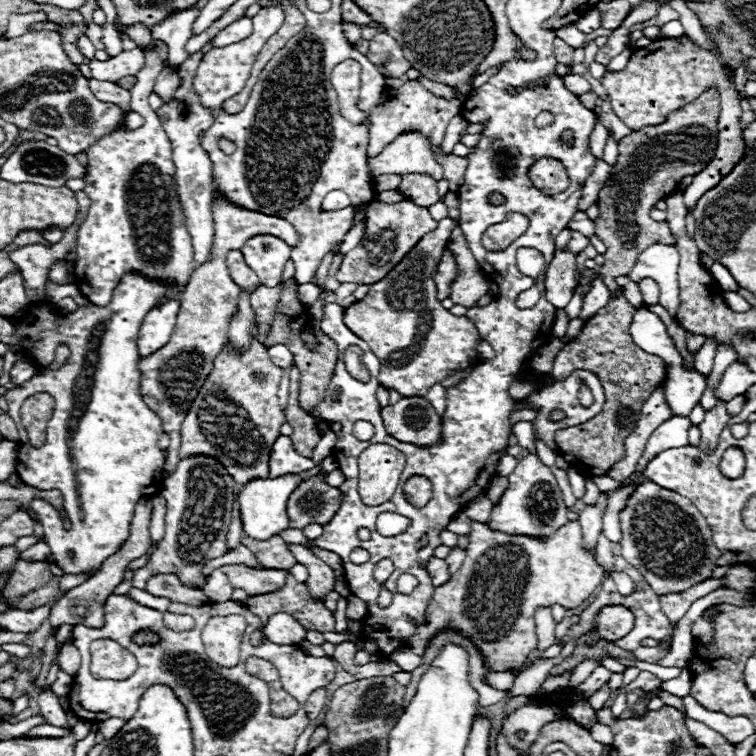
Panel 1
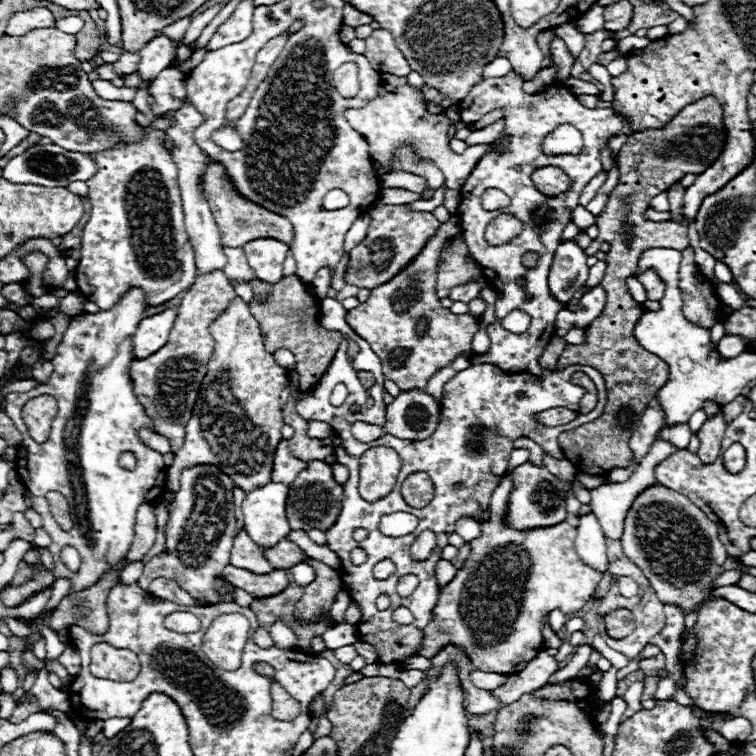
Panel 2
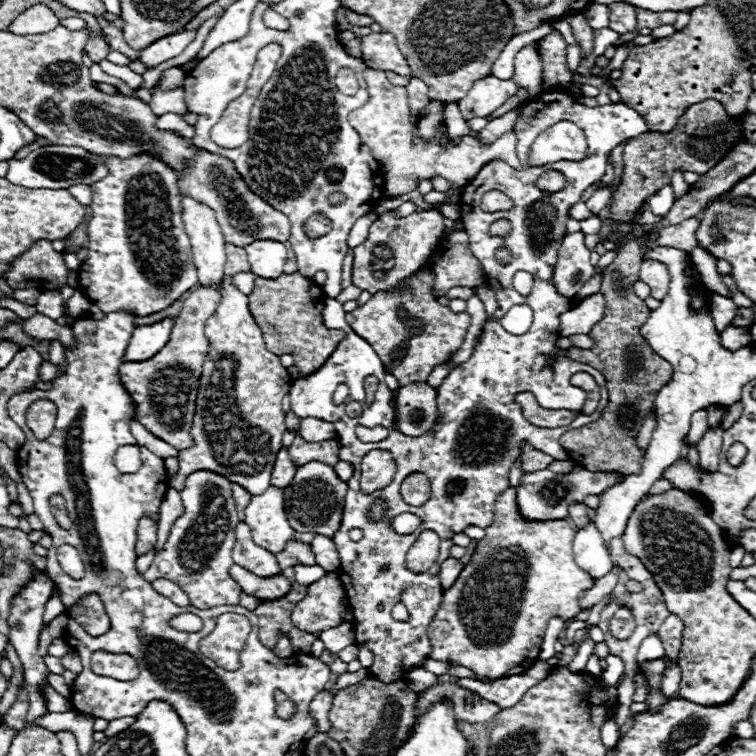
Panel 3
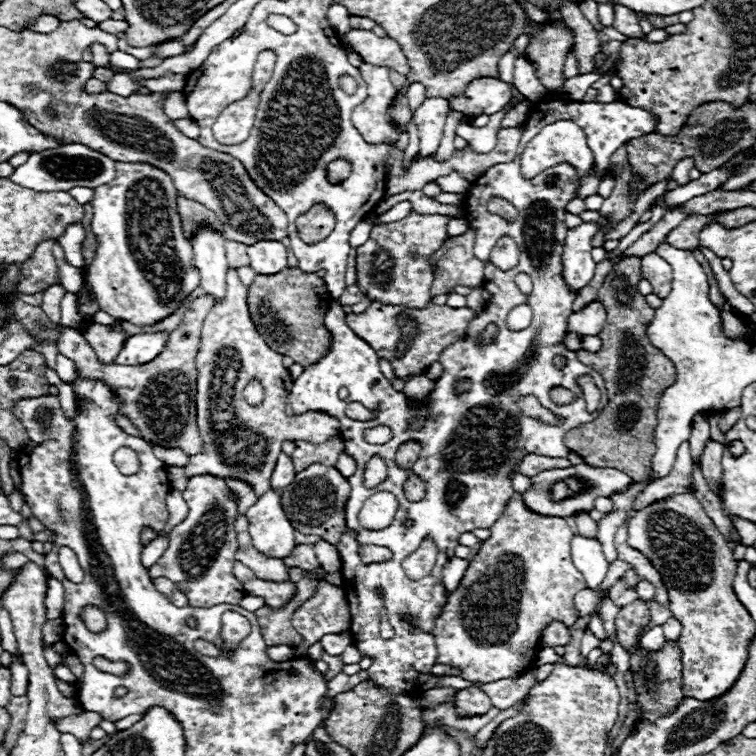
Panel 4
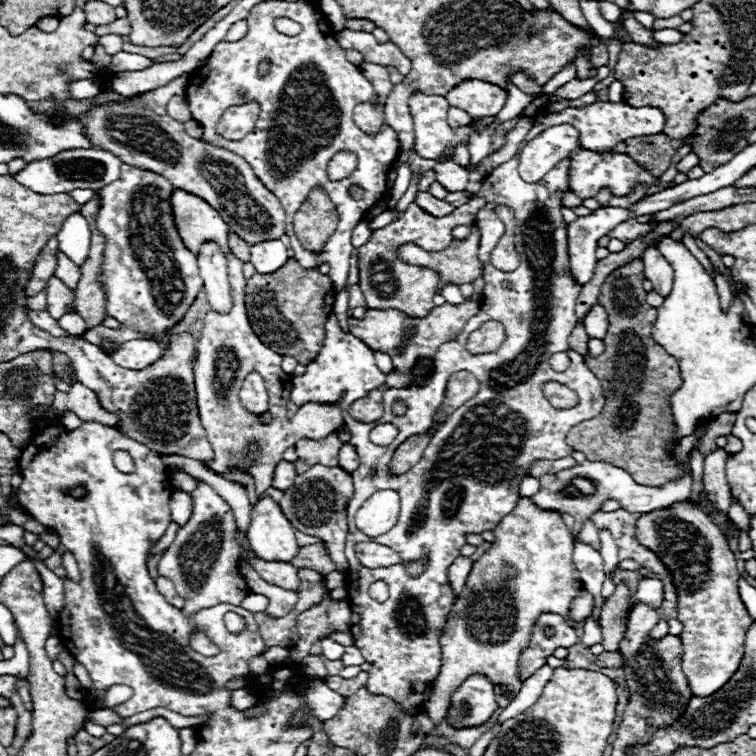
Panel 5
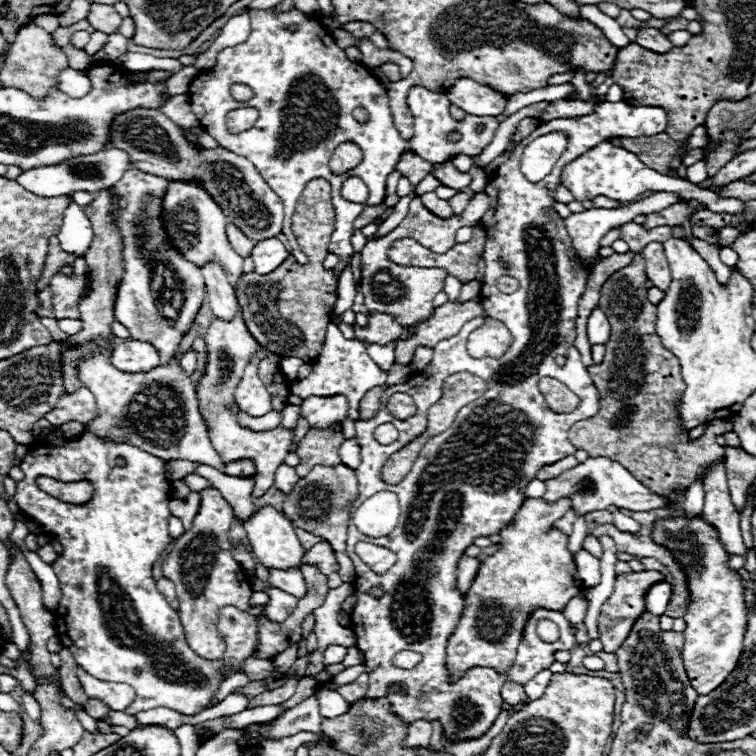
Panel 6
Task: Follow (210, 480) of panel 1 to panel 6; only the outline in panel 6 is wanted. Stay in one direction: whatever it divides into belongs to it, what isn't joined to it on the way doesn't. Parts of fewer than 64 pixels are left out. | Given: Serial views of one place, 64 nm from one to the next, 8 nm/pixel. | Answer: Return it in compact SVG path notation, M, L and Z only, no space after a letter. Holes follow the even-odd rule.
M216 488L202 490L202 506L190 530L186 530L180 538L174 540L172 552L166 556L162 564L162 572L176 584L176 594L180 600L180 620L184 626L188 646L206 660L218 660L226 652L226 642L218 634L218 612L222 606L236 606L252 616L264 614L262 606L252 606L252 586L244 568L230 554L230 538L228 530L234 520L234 512L230 504L222 498Z

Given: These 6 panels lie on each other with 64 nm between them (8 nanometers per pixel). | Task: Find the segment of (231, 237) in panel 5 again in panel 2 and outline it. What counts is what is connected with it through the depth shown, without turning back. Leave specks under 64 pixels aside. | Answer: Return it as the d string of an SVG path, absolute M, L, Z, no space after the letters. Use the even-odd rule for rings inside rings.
M224 248L224 252L228 256L228 262L224 266L224 274L228 278L234 278L234 280L254 280L256 278L252 268L246 262L246 254L242 252L242 248Z

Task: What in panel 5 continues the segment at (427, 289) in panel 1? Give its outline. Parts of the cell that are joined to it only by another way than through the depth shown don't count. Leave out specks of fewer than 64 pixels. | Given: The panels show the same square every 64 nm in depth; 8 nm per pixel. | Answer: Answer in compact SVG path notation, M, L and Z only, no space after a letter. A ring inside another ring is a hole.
M466 300L462 306L436 306L424 320L408 318L396 310L368 310L364 320L350 318L348 322L350 322L350 332L354 336L360 336L360 340L364 340L364 344L368 344L368 348L390 354L394 368L398 372L406 372L406 370L412 370L414 364L422 356L432 358L436 354L436 348L440 344L452 340L452 336L458 336L462 332L464 324L478 312L480 312L480 306L472 300Z

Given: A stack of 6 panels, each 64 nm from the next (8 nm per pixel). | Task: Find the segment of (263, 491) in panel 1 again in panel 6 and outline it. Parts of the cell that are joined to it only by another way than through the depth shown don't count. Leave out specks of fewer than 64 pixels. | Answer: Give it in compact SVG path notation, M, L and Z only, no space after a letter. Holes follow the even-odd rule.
M266 506L266 508L258 510L254 516L250 516L244 522L244 530L246 530L248 542L252 544L256 560L264 568L288 570L288 568L300 568L302 566L302 556L304 556L306 550L300 546L300 542L298 542L298 538L294 534L292 522L282 512L276 512L272 506Z

